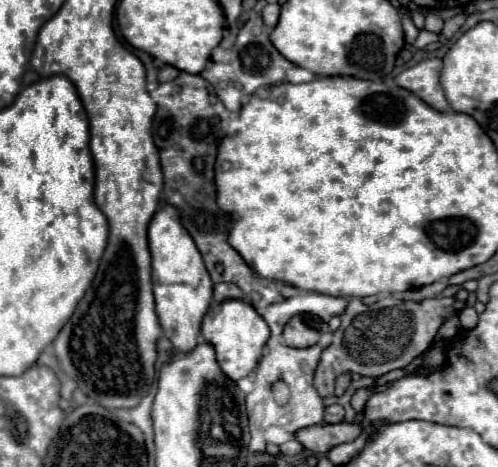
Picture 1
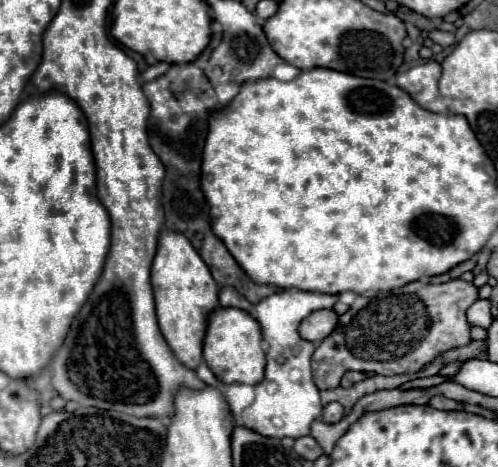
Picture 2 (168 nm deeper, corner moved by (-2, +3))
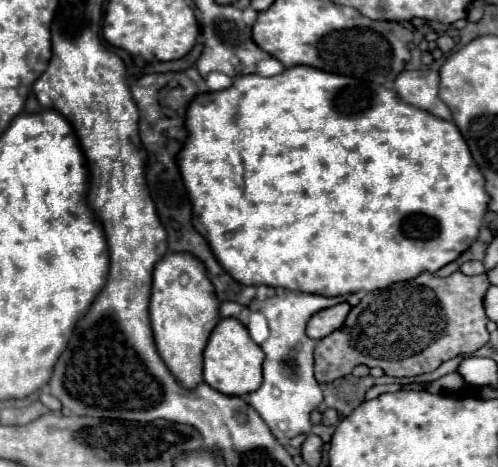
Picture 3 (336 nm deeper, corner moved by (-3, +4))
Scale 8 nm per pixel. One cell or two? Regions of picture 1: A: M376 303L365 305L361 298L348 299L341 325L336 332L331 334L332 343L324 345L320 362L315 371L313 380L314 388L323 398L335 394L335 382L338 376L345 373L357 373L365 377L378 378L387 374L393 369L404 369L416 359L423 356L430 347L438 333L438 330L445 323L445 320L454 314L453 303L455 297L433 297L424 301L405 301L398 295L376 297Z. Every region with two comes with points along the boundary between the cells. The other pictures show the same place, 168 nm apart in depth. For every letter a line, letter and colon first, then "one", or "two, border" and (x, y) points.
A: one

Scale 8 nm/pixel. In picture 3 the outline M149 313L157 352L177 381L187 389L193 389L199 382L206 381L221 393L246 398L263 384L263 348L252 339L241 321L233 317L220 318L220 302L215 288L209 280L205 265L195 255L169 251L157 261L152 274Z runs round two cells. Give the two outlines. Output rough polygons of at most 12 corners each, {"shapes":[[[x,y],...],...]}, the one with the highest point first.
{"shapes":[[[167,252],[152,274],[157,352],[181,385],[203,381],[220,320],[205,265]],[[220,318],[203,381],[246,398],[263,384],[265,353],[241,321]]]}

